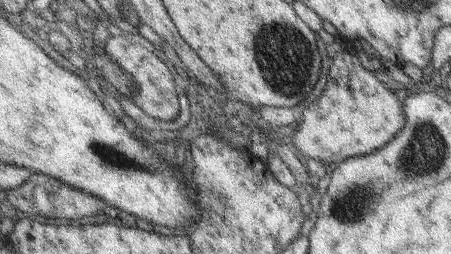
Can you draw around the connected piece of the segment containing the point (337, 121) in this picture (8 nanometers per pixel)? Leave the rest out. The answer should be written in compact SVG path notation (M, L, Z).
M342 50L332 56L323 93L313 103L303 105L303 119L293 139L306 158L336 164L356 154L378 151L402 130L405 122L405 112L400 112L398 98L394 98L372 72L364 70L355 54Z

